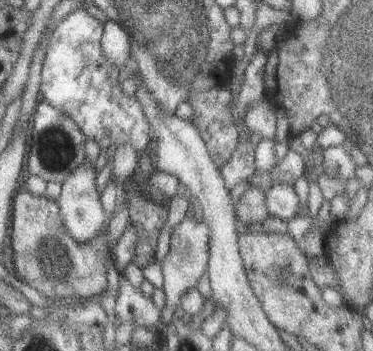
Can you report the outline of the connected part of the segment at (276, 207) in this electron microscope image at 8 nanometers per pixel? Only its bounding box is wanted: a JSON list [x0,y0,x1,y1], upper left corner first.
[263,182,298,221]

